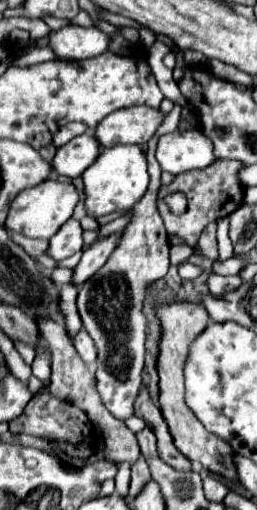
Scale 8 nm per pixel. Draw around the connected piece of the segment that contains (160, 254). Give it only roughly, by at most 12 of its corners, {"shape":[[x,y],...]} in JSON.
{"shape":[[160,136],[147,142],[151,182],[77,308],[99,350],[97,392],[119,420],[141,390],[147,284],[169,270],[157,210]]}

